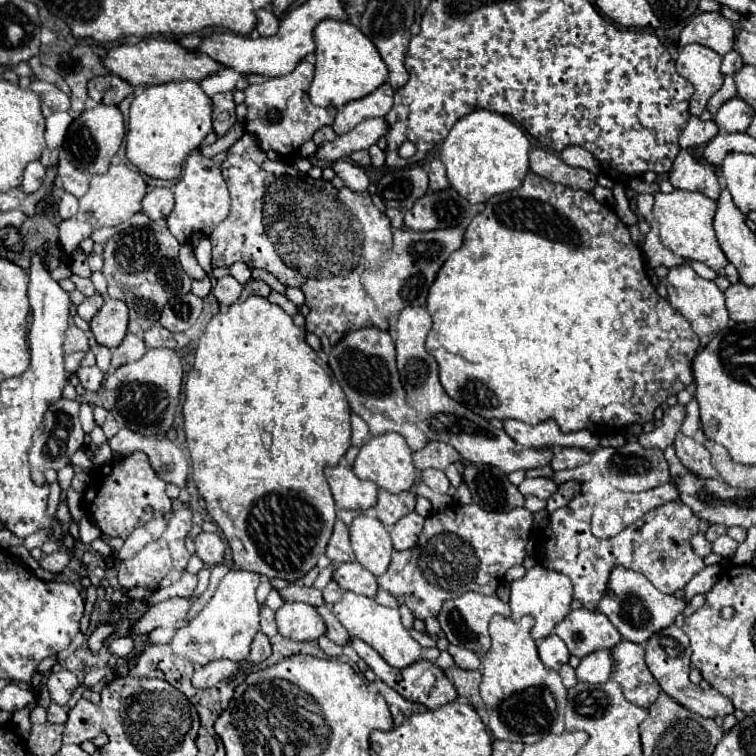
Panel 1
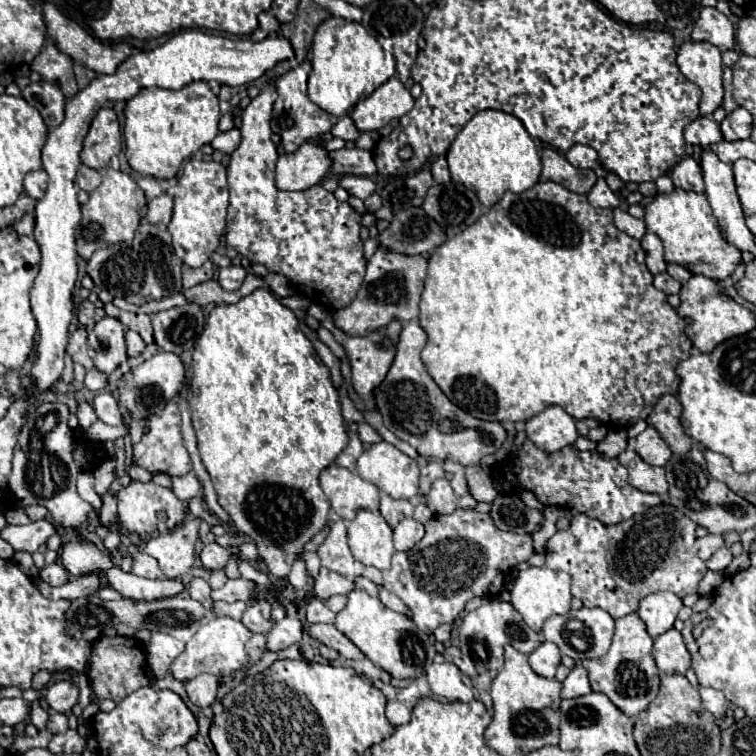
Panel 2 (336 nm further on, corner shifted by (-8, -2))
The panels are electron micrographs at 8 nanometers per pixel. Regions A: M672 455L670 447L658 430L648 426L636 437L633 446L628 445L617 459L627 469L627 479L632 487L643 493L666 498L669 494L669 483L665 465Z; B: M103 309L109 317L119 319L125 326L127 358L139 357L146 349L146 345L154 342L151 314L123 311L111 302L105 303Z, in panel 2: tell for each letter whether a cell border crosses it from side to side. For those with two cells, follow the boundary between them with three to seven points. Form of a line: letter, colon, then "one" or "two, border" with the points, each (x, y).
A: two, border (633, 445), (635, 451), (646, 462), (652, 465), (664, 466)
B: two, border (125, 328), (128, 327), (134, 330), (146, 344)

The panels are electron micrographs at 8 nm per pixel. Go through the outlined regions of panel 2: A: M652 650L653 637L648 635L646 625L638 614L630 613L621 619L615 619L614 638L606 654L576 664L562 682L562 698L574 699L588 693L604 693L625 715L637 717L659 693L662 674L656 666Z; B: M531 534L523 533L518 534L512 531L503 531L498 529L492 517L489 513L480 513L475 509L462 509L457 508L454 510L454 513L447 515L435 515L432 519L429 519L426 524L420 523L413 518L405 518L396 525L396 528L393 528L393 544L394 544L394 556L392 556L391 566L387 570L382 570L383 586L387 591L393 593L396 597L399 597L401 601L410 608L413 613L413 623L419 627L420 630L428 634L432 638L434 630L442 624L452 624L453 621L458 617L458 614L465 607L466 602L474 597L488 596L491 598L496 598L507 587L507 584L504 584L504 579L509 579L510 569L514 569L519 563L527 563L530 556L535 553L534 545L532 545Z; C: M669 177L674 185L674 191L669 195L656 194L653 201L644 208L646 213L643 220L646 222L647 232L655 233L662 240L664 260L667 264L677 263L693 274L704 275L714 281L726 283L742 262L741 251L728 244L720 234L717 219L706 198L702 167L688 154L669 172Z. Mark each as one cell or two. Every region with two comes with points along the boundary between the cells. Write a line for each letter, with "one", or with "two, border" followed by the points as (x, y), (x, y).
A: two, border (581, 663), (587, 671), (589, 685), (593, 691)
B: two, border (425, 524), (424, 534), (417, 542), (406, 550), (395, 552)
C: two, border (674, 188), (689, 190), (704, 193)

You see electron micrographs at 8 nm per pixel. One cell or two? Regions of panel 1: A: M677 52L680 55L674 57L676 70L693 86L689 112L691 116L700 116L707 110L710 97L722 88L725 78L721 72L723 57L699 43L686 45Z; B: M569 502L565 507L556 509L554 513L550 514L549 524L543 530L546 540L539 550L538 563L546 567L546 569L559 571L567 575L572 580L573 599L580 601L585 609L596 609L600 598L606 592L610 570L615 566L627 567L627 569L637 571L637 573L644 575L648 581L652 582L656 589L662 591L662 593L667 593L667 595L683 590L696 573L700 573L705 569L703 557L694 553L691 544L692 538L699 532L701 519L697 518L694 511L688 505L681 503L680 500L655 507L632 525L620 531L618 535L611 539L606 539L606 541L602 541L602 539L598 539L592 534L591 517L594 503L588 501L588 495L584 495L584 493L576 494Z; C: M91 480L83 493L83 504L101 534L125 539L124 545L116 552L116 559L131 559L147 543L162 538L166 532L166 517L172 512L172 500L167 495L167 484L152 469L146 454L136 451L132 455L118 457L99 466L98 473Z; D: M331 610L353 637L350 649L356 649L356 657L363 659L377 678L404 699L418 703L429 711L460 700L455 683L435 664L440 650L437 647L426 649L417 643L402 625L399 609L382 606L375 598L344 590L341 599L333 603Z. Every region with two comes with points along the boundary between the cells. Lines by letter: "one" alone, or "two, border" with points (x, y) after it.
A: one
B: one
C: two, border (165, 517), (154, 517), (140, 524), (125, 540)
D: two, border (353, 638), (361, 638), (388, 663), (398, 668), (419, 658), (428, 658), (434, 662)

